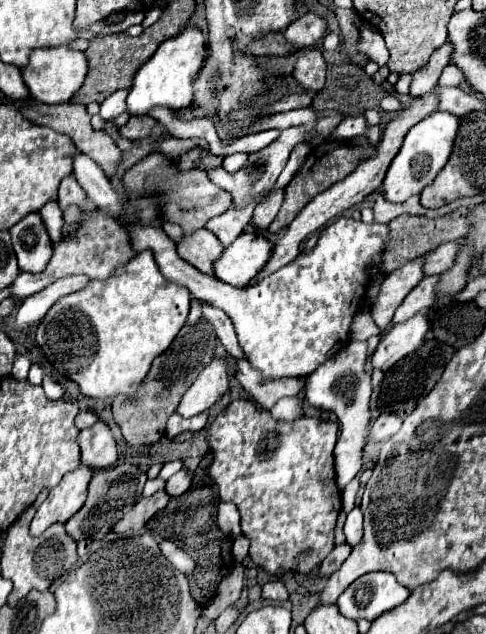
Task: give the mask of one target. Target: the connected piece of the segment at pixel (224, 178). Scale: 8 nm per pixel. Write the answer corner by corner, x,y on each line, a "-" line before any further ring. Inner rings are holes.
291,126
291,128
283,130
281,136
279,136
277,140
273,140
269,146
261,148
261,150
255,152
255,154
249,154
245,166
243,166
239,172
235,172
235,174
229,174
223,166
205,168
205,172
207,172
207,176
209,176
209,180
211,180
213,184
217,184
217,186
221,186
223,190
227,190
227,192
233,194
233,202
235,202
235,204
247,204
255,194
267,192
267,190
275,184
277,176
279,176
281,170
285,168
285,162
289,160
289,154
293,152
293,148
295,148
297,144
311,144
311,140
307,138
307,128
305,128
305,126

